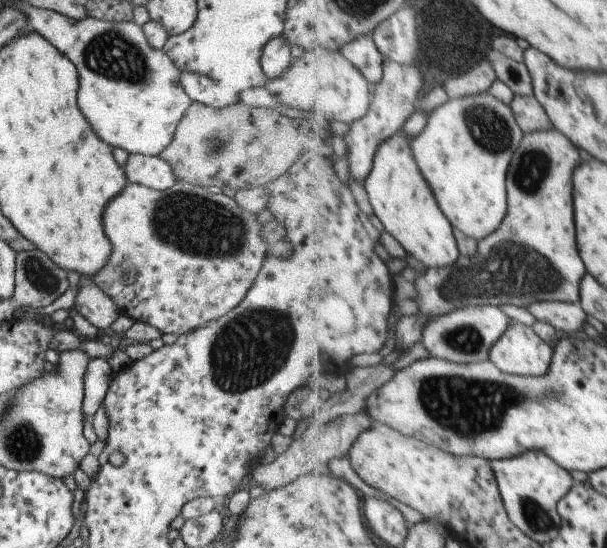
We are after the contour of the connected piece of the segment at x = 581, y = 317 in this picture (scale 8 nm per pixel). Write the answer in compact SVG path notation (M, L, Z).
M538 301L526 307L537 320L550 322L559 331L581 335L584 323L588 321L586 310L572 302Z

